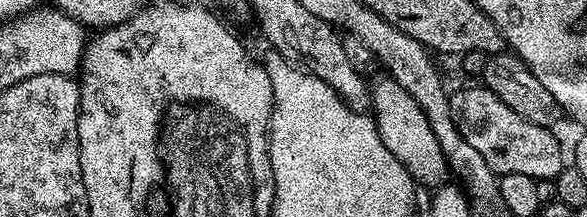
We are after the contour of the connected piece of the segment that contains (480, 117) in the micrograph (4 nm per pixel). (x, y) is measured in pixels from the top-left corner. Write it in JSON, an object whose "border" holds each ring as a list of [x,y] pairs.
{"border":[[[477,87],[477,89],[460,89],[448,98],[450,115],[454,115],[454,127],[462,131],[462,139],[470,147],[478,150],[478,155],[497,175],[530,175],[537,181],[551,181],[566,167],[566,153],[560,150],[560,141],[552,134],[547,125],[530,123],[522,119],[518,111],[513,111],[494,95],[494,91]]]}

